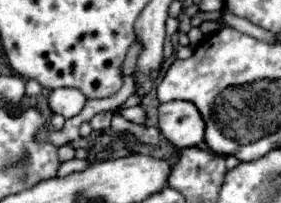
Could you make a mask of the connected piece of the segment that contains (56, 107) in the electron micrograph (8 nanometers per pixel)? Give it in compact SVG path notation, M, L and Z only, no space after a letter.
M62 87L62 89L54 89L48 97L48 103L50 103L50 109L54 113L60 113L62 117L70 119L74 115L78 115L86 103L86 97L80 89L68 89L68 87Z

